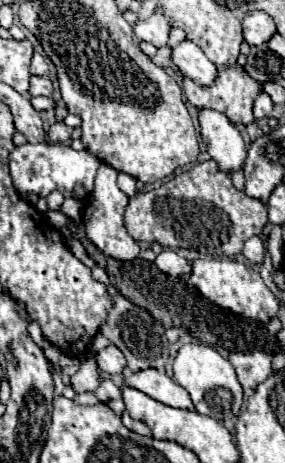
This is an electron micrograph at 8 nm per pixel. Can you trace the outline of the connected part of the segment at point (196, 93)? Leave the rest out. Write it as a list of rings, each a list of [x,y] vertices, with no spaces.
[[[228,66],[218,70],[216,80],[212,86],[198,86],[194,84],[190,78],[184,78],[184,94],[188,96],[190,104],[194,104],[196,108],[212,108],[212,110],[220,110],[224,112],[230,122],[234,124],[250,124],[254,122],[252,116],[252,104],[256,100],[256,96],[262,92],[262,84],[256,82],[252,76],[248,76],[248,72],[238,70],[236,66]]]

